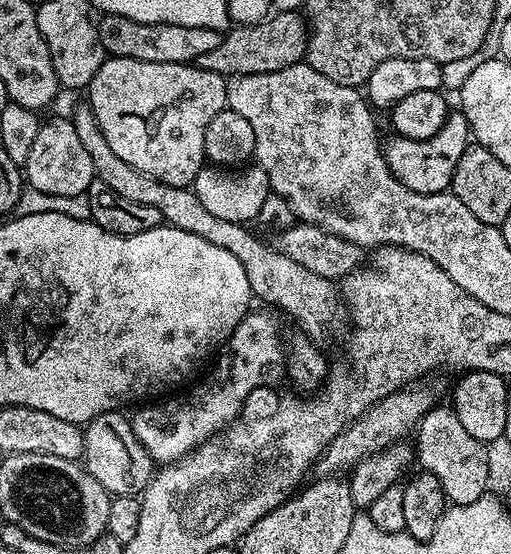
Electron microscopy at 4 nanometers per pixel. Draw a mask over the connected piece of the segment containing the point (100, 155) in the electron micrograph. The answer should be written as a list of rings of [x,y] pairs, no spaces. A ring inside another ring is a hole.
[[[89,106],[76,108],[74,115],[72,114],[72,122],[84,150],[88,157],[92,157],[96,178],[104,181],[104,185],[108,185],[112,193],[120,193],[120,197],[125,197],[127,201],[137,201],[139,205],[149,205],[151,209],[157,209],[169,226],[184,229],[184,233],[196,233],[196,237],[204,237],[204,241],[212,241],[212,245],[228,249],[228,253],[232,253],[232,257],[236,257],[236,261],[244,265],[251,296],[255,300],[263,299],[264,302],[271,303],[266,304],[271,308],[279,307],[274,308],[279,312],[287,311],[298,322],[295,323],[297,328],[313,343],[326,345],[329,339],[338,339],[342,334],[343,338],[347,334],[351,317],[335,280],[320,277],[320,273],[310,272],[305,265],[292,261],[292,257],[284,257],[284,253],[280,253],[269,242],[264,243],[257,239],[247,224],[223,221],[222,218],[215,217],[190,187],[177,187],[164,181],[156,181],[156,177],[148,177],[140,173],[140,169],[132,169],[128,161],[120,161],[120,157],[112,153],[108,141],[104,141],[104,133],[100,133],[100,125]]]

